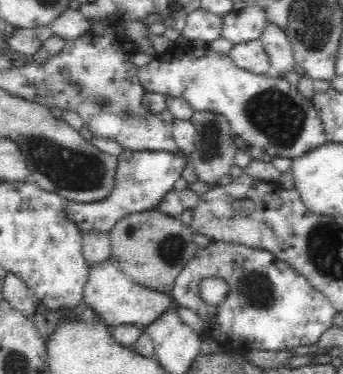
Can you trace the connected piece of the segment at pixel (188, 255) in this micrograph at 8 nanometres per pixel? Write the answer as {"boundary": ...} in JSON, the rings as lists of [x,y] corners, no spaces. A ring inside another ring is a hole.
{"boundary":[[[156,207],[121,217],[110,232],[111,257],[138,285],[165,294],[171,293],[176,277],[197,255],[199,247],[193,242],[194,232],[179,218],[162,213]]]}

